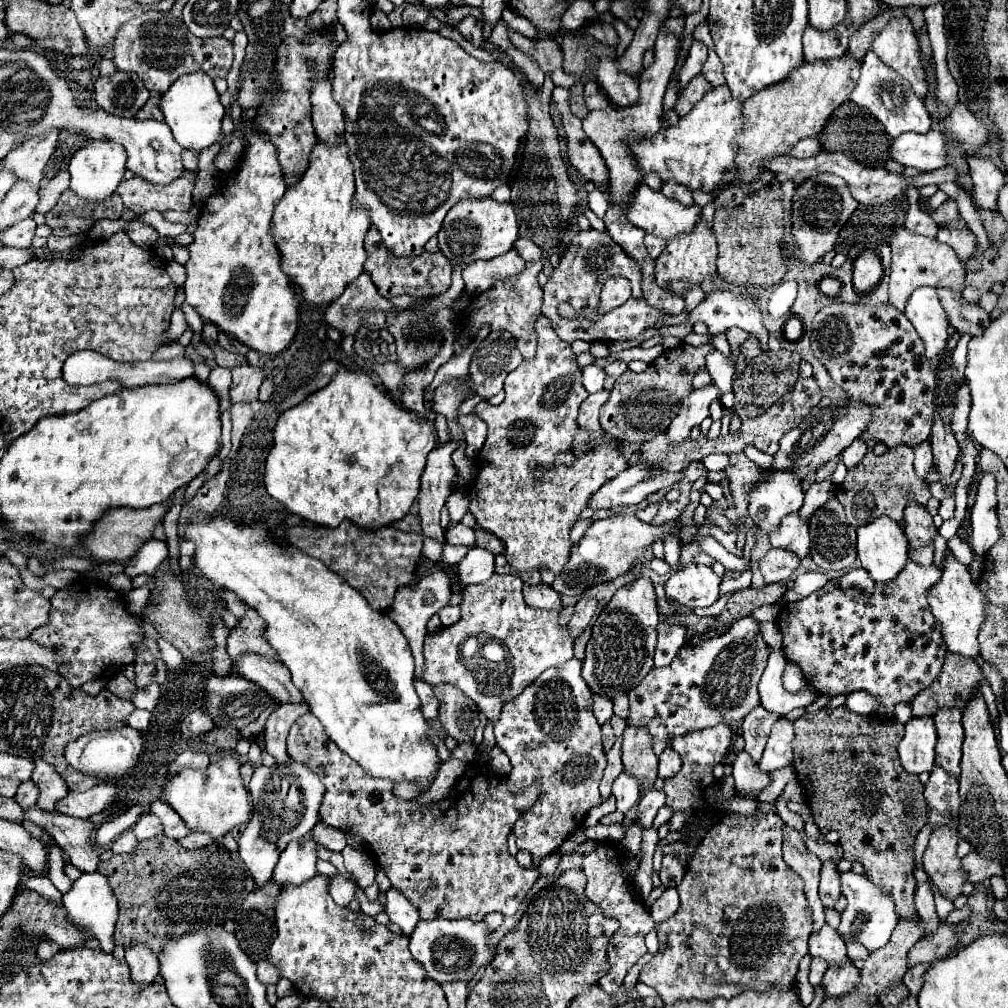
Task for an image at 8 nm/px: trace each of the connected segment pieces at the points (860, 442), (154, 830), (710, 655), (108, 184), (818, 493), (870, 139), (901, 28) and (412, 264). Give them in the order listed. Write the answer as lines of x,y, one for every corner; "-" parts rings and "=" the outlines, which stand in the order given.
854,439
844,451
842,451
842,463
848,467
848,469
854,469
862,457
866,453
866,441
864,439
=
144,813
138,819
138,823
132,827
132,831
134,831
134,835
136,835
138,841
144,841
144,839
156,837
162,831
162,825
160,825
160,821
152,813
=
750,615
740,617
724,635
702,641
696,647
682,647
668,667
654,667
638,687
628,691
630,713
626,721
636,727
648,727
650,735
658,741
668,741
672,735
684,735
718,723
732,725
734,721
744,719
760,703
758,681
768,663
768,653
770,649
760,635
760,623
=
90,139
82,149
78,149
68,165
70,171
70,189
90,201
102,201
110,193
116,191
122,175
126,171
126,153
120,143
112,143
110,139
=
832,477
824,479
824,481
816,481
810,485
810,489
804,493
804,505
800,509
802,519
810,519
812,513
828,501
828,493
830,493
832,485
834,485
=
842,103
828,119
828,123
824,125
822,133
818,135
818,141
822,145
824,151
838,151
844,153
846,157
854,159
856,163
864,163
866,167
882,167
884,161
890,157
888,149
890,149
890,141
888,135
884,131
884,127
880,127
880,123
876,123
876,119
872,119
872,115
868,115
868,111
864,111
862,107
856,107
856,103
=
906,15
894,17
884,25
880,35
872,37
870,47
886,65
896,69
904,79
910,81
914,93
924,99
928,87
924,83
924,69
920,65
920,51
912,23
=
370,227
368,235
364,239
364,247
368,253
364,271
368,271
372,275
372,281
382,297
394,297
394,295
402,295
402,293
406,293
410,297
434,297
434,295
444,293
450,287
452,263
442,251
438,251
438,253
424,251
418,257
396,257
388,251
388,247
384,247
384,243
380,239
380,231
376,231
376,227

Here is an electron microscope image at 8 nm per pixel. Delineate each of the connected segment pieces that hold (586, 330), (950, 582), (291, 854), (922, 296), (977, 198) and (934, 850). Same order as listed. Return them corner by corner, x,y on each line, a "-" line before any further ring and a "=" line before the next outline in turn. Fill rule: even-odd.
596,229
578,231
574,241
570,243
570,247
566,249
564,257
560,259
558,267
554,267
552,275
548,277
548,283
544,285
542,315
550,319
556,335
568,343
572,343
576,339
582,339
588,343
590,341
638,339
640,335
646,333
646,329
662,329
664,325
660,321
664,317
672,317
666,311
656,311
654,307
648,307
648,303
644,303
644,295
640,295
640,265
634,259
628,259
628,255
624,255
624,249
618,243
612,243
612,239
606,231
596,231
-
612,275
630,279
632,295
624,305
600,315
598,313
600,291
-
560,301
570,301
572,307
576,309
578,317
560,319
560,315
556,313
556,305
=
946,549
946,553
944,553
940,581
928,591
928,603
930,603
932,615
942,625
942,635
944,635
948,651
964,655
968,659
976,659
978,653
980,653
980,649
978,649
978,629
984,621
984,595
978,589
978,585
972,581
970,573
968,573
968,567
962,565
950,553
950,549
=
310,835
294,839
282,851
272,879
278,885
284,885
284,883
300,885
318,873
316,861
318,861
318,855
316,855
314,839
=
918,287
910,295
904,313
926,345
926,357
934,359
948,339
948,315
940,305
936,289
=
968,155
968,165
974,181
974,203
984,209
998,209
996,197
1006,183
1004,173
988,157
980,155
=
936,825
922,857
926,875
948,901
960,897
962,885
968,883
968,875
962,869
962,859
956,853
956,845
958,831
948,825

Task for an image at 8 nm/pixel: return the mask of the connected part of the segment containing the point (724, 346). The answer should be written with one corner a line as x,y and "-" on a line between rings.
718,333
718,335
708,335
708,337
710,337
710,345
712,345
712,347
720,349
726,357
730,355
730,345
728,345
728,339
726,339
726,335
724,335
724,333

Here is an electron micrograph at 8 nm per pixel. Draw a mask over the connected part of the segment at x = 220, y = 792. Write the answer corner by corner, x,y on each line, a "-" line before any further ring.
230,753
218,761
212,761
206,769
184,769
166,777
162,795
166,797
166,803
180,813
192,831
210,833
216,841
220,841
220,837
226,835
234,825
246,823
250,819
250,801
240,777
240,763

